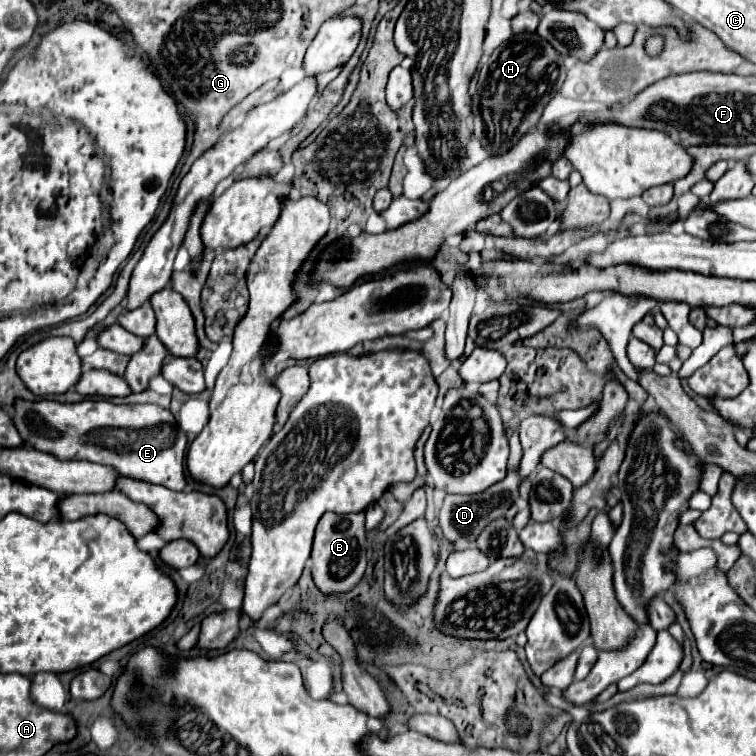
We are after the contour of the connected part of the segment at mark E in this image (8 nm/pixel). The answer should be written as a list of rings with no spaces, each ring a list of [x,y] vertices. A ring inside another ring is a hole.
[[[84,399],[80,403],[58,403],[58,401],[14,401],[14,417],[12,423],[20,433],[22,441],[28,447],[38,451],[52,453],[58,459],[86,459],[100,465],[108,465],[116,469],[124,477],[142,479],[148,483],[158,483],[170,487],[174,491],[182,491],[186,487],[184,479],[184,451],[186,451],[186,435],[180,431],[174,415],[158,405],[114,405],[110,401],[90,401]]]

